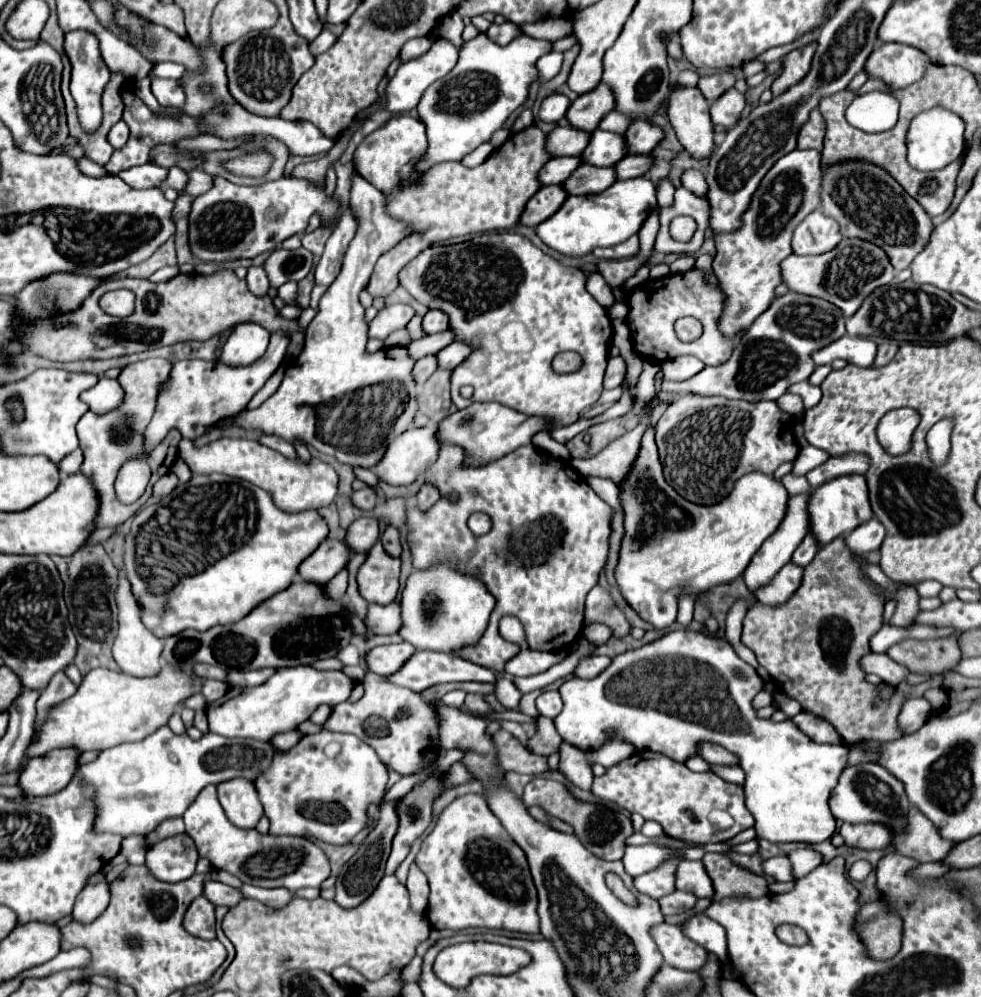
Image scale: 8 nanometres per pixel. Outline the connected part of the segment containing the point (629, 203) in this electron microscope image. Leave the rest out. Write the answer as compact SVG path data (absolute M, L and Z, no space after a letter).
M640 176L632 180L620 180L600 194L568 196L556 214L552 214L552 218L536 226L536 234L548 248L570 258L582 258L592 254L594 248L616 246L636 234L652 204L656 206L656 188L648 178Z

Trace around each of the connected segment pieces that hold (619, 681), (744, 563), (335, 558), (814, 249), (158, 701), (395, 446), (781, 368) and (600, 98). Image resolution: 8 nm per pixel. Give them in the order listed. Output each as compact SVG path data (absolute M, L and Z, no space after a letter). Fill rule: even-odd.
M676 630L642 648L614 656L612 664L592 680L576 676L566 680L560 686L564 708L554 718L554 724L564 742L570 742L580 750L596 750L606 740L620 738L630 742L636 750L660 752L678 762L686 762L688 756L694 756L700 740L720 744L740 758L740 766L748 776L748 782L744 782L746 808L756 820L754 830L758 838L776 844L824 842L832 838L836 830L836 820L828 810L828 796L846 768L848 750L844 744L816 744L792 722L756 718L752 698L760 690L762 678L752 666L736 656L734 648L726 640L712 638L702 632Z
M648 424L640 452L620 484L624 536L614 570L616 586L628 606L656 630L676 620L678 596L700 596L744 574L762 542L780 526L788 492L768 474L752 472L740 478L728 498L714 506L696 506L680 498L662 474L654 426Z
M324 540L300 566L298 576L306 582L326 584L340 572L348 562L350 550L344 542L338 540Z
M814 210L794 230L792 250L798 256L824 254L824 252L836 248L840 240L842 240L842 236L838 230L838 222L828 218L826 214L822 214L822 210Z
M164 666L160 674L152 678L136 678L122 672L96 668L82 678L76 694L68 698L68 702L60 702L60 706L52 706L52 710L48 710L48 718L36 730L34 740L28 744L26 756L38 758L54 748L102 752L112 746L144 740L148 734L164 726L176 712L178 704L190 694L194 694L190 674L174 670L172 666Z
M436 426L408 428L390 442L384 458L374 468L376 476L392 486L412 484L436 462L438 450Z
M788 292L776 298L766 312L762 312L756 322L744 332L744 338L732 350L728 362L712 368L704 368L696 376L684 382L662 382L664 392L672 394L700 394L700 396L724 396L732 400L760 402L776 400L788 390L790 384L806 380L816 368L810 354L818 348L828 346L836 338L846 334L844 314L840 308L824 302L822 298L812 298L796 292Z
M596 86L594 90L578 96L568 112L566 112L566 118L570 122L572 128L578 128L578 130L596 130L600 120L614 108L614 96L612 92L608 90L608 86Z

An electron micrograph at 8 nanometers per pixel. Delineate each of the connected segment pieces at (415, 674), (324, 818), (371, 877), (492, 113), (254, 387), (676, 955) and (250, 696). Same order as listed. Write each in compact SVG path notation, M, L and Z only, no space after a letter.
M416 652L412 658L398 670L398 674L390 674L388 682L396 686L406 686L414 692L422 692L428 686L442 682L494 682L494 672L468 662L464 658L444 654L444 652Z
M322 730L302 736L292 750L276 754L272 766L254 784L270 818L270 834L310 834L322 842L348 844L366 826L368 804L382 800L386 782L386 766L368 744L354 734Z
M394 800L394 802L380 806L380 814L378 814L378 822L376 822L374 830L368 834L368 838L360 844L358 852L342 866L342 870L338 874L334 900L342 908L358 906L360 902L368 900L368 894L372 894L372 890L376 890L378 882L384 878L384 868L386 868L388 854L390 854L390 842L396 834L396 828L398 828L398 816L396 816L396 800Z
M478 34L464 42L458 64L450 74L428 86L416 106L420 120L426 124L428 150L416 162L414 174L422 174L434 164L446 160L460 160L478 144L488 142L492 132L502 128L504 120L522 106L528 96L528 86L538 80L534 62L548 52L550 42L536 40L526 34L522 34L522 38L514 38L506 46L494 44L486 34Z
M276 330L270 334L270 344L266 354L246 368L228 368L216 360L180 360L174 364L170 372L170 380L164 386L164 392L158 398L156 414L152 422L148 424L148 430L144 430L144 442L146 448L156 446L168 430L178 428L184 438L198 438L208 428L212 428L216 422L220 422L226 416L232 416L236 412L242 412L250 398L266 384L266 380L278 370L280 362L284 360L286 348L288 348L288 332Z
M672 924L656 926L652 930L652 938L656 940L666 964L672 968L692 972L706 962L706 950L688 940L682 930Z
M308 666L280 668L260 686L230 686L222 700L210 702L206 708L208 730L228 738L252 738L268 742L272 736L296 730L298 724L310 718L318 704L336 706L348 700L354 682L340 670L318 672Z

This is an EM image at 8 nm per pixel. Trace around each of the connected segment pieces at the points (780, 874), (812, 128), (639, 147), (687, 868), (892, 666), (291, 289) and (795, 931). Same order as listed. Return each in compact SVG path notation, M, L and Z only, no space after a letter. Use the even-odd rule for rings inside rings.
M776 856L776 858L768 858L762 862L764 874L772 876L778 882L788 882L792 880L792 870L790 870L790 860L786 856Z
M818 110L810 114L810 120L800 128L798 134L798 148L816 148L822 150L822 140L824 140L824 118L820 116Z
M646 120L632 122L624 134L628 154L648 154L660 140L664 132Z
M682 860L676 868L676 889L688 890L698 898L712 898L714 888L702 862Z
M868 654L860 664L866 674L878 674L884 682L892 682L892 686L902 684L906 674L910 672L906 666L894 662L888 654Z
M286 282L278 288L278 298L284 302L284 304L290 304L290 306L298 306L298 284L296 282Z
M780 925L775 930L777 937L784 942L784 944L790 944L790 946L802 946L808 942L808 936L802 928L796 928L792 925Z

